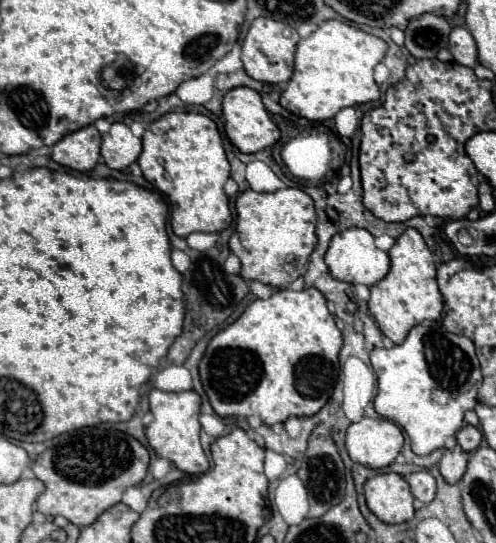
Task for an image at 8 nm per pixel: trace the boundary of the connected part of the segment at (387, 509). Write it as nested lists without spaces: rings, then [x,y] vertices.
[[[374,474],[364,484],[370,512],[386,524],[402,524],[414,518],[414,498],[408,482],[394,474]]]

